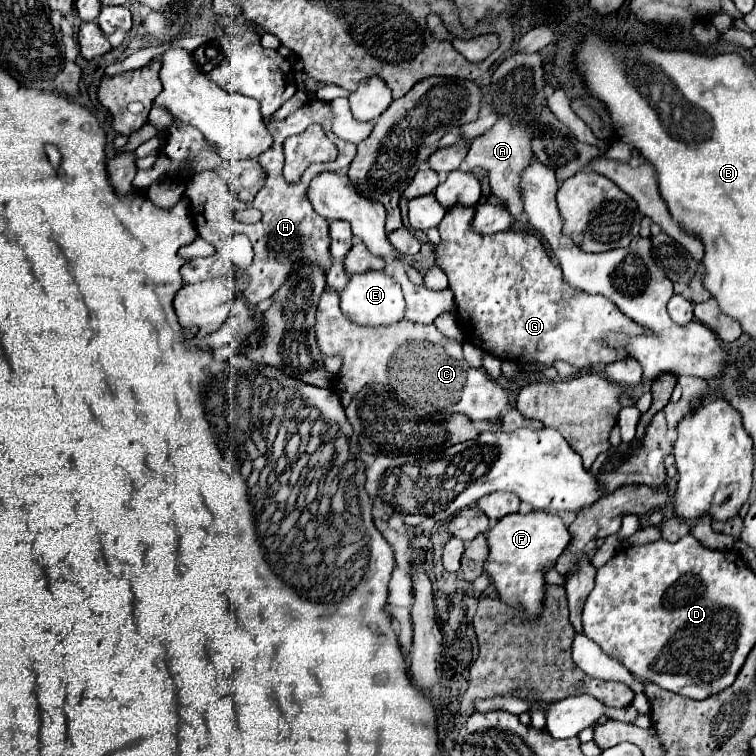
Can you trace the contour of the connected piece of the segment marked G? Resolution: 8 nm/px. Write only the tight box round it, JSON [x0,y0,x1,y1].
[435,205,645,367]

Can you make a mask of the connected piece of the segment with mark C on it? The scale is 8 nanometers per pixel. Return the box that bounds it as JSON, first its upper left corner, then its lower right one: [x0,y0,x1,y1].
[315,291,511,421]

